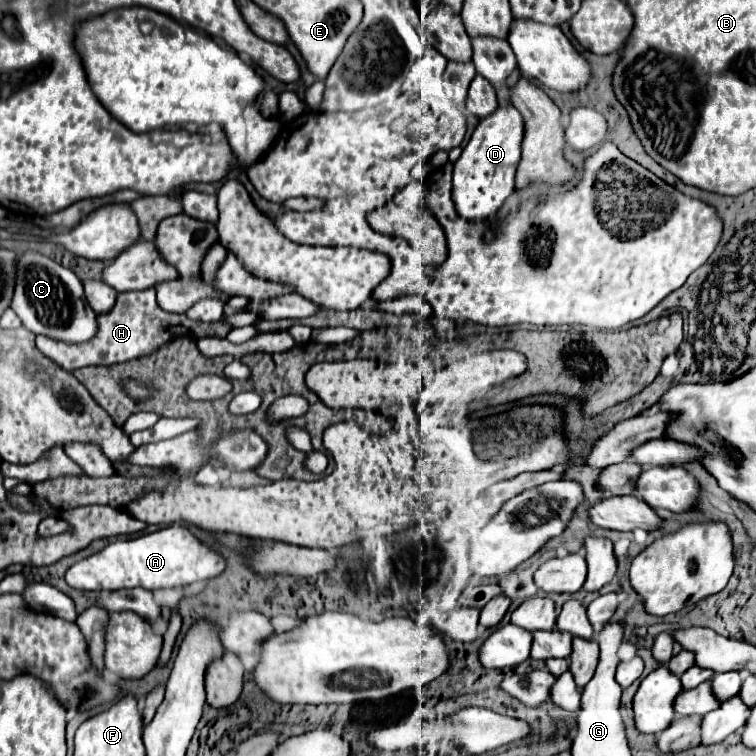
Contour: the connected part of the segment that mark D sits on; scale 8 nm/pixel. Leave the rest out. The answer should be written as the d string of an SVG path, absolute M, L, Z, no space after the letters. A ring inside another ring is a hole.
M497 108L491 116L483 118L469 144L461 152L453 168L453 202L459 206L459 216L467 222L483 222L497 214L507 196L513 192L515 170L521 160L523 118L517 108Z

